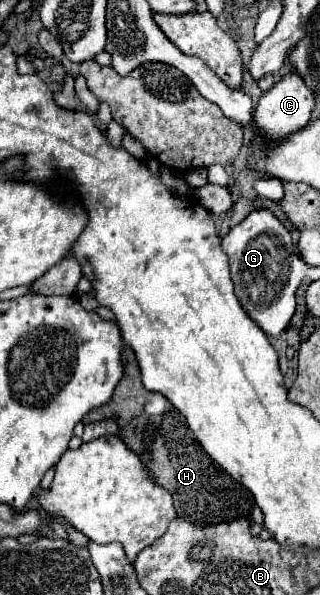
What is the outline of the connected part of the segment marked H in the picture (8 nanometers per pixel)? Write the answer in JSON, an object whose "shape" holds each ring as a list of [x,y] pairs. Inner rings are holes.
{"shape":[[[129,346],[121,348],[121,362],[125,368],[121,384],[115,388],[107,404],[83,416],[83,424],[111,418],[111,416],[117,418],[121,426],[123,442],[127,444],[129,450],[141,456],[141,462],[147,468],[149,476],[155,482],[159,482],[159,486],[171,492],[177,516],[193,524],[217,524],[217,522],[231,522],[235,518],[249,518],[255,508],[253,496],[245,486],[235,482],[223,468],[213,466],[211,458],[207,456],[207,452],[201,448],[201,444],[189,430],[185,418],[177,410],[171,410],[169,416],[149,416],[143,410],[149,392],[141,384],[137,358]],[[207,470],[215,470],[215,472],[207,472]]]}

